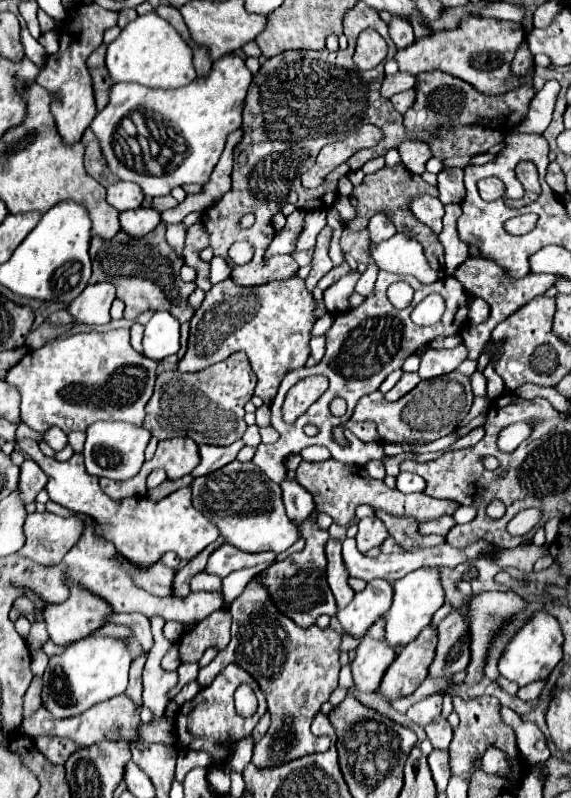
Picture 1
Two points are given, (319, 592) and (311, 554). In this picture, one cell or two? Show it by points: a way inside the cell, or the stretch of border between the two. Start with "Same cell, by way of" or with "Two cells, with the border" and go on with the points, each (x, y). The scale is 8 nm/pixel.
Same cell, by way of (314, 573)

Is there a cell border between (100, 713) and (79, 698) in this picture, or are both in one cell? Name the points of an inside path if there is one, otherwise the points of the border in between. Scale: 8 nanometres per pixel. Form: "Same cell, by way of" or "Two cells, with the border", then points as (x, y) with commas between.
Two cells, with the border (42, 707), (47, 709), (53, 718), (72, 718), (86, 712), (95, 704), (100, 704), (115, 696), (124, 694)

